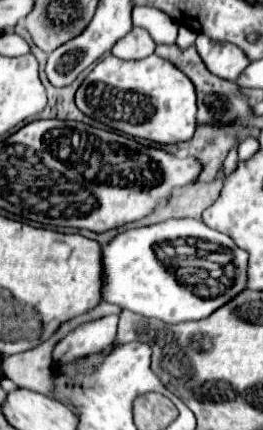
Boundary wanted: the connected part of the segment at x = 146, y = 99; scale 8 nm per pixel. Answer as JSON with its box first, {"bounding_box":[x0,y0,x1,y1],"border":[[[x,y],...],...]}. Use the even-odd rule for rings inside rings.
{"bounding_box":[75,54,195,144],"border":[[[107,54],[83,80],[75,96],[77,108],[101,124],[157,144],[191,140],[195,132],[195,88],[193,82],[169,60],[147,56],[143,60],[121,60]]]}

